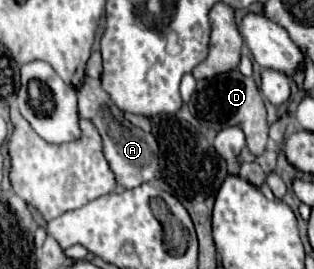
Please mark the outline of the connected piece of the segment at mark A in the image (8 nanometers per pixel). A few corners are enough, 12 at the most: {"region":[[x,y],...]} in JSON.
{"region":[[101,79],[77,89],[123,189],[157,173],[155,137],[131,125]]}

